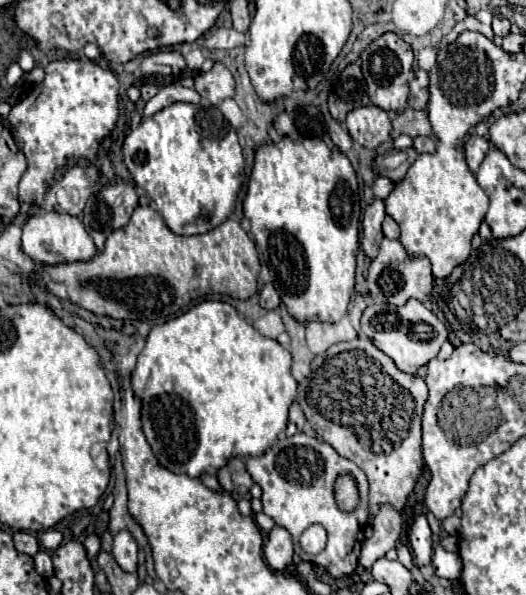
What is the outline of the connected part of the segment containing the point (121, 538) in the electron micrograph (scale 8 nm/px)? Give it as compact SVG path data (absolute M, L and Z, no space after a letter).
M120 532L120 534L114 536L112 554L114 554L118 566L124 572L136 572L136 566L138 566L138 546L136 546L136 540L132 538L130 532Z

